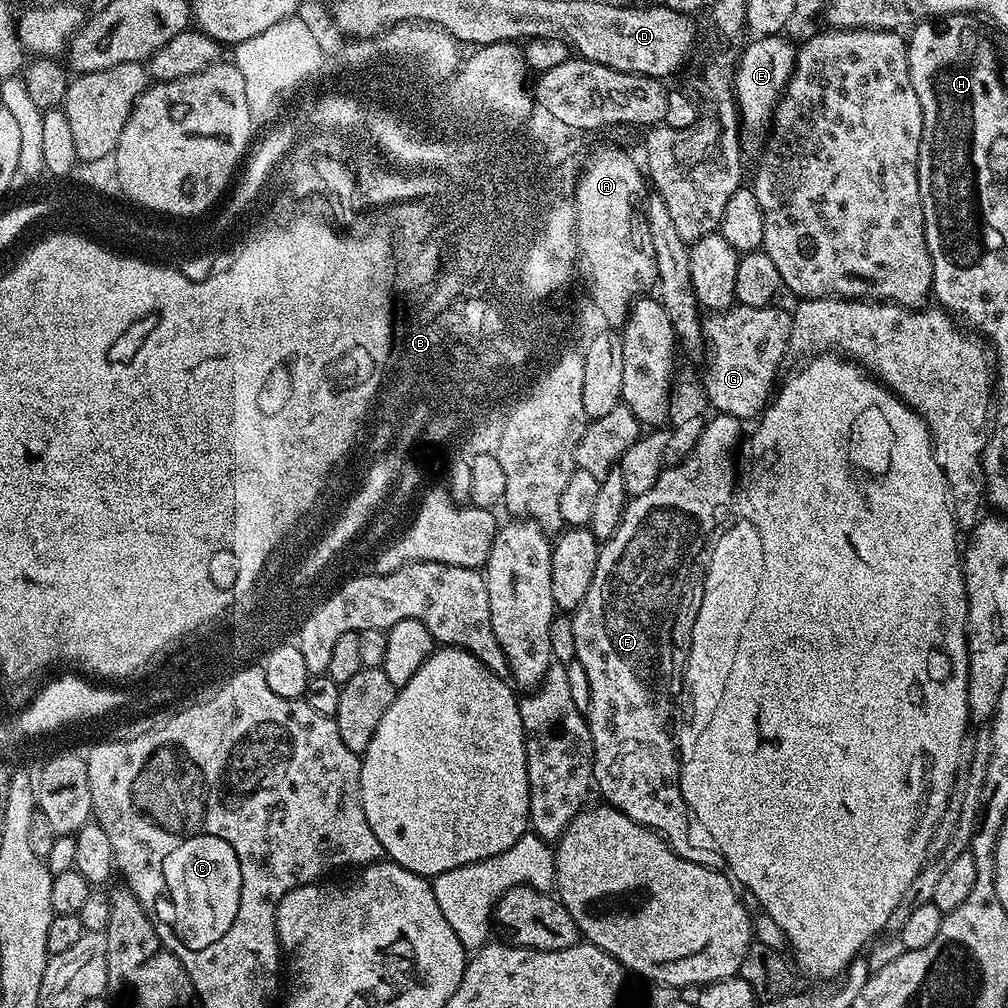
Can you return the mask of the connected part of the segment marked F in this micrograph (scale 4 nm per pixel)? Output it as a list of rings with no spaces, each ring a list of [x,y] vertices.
[[[727,414],[713,417],[713,420],[704,420],[698,446],[690,450],[681,464],[665,467],[658,482],[654,482],[646,494],[638,494],[627,501],[621,524],[609,540],[603,541],[594,582],[590,582],[586,598],[582,598],[574,612],[578,617],[578,662],[590,681],[590,706],[586,715],[594,742],[592,779],[595,791],[600,791],[608,799],[605,801],[626,814],[626,818],[634,818],[634,822],[663,836],[683,860],[720,870],[725,867],[721,852],[688,840],[684,804],[680,804],[680,792],[676,792],[676,760],[672,760],[672,744],[668,744],[668,735],[664,732],[668,708],[674,703],[672,623],[684,592],[680,579],[699,554],[704,539],[711,534],[716,524],[716,511],[733,503],[734,485],[738,480],[736,459],[742,440],[741,421]]]

